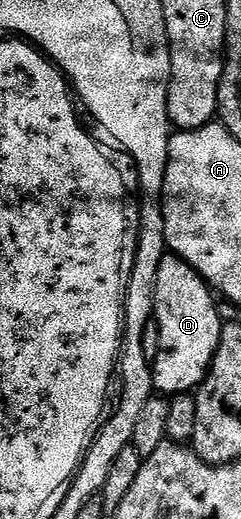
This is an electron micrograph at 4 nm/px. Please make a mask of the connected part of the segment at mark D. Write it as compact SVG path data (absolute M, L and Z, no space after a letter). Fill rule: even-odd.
M168 255L160 263L160 271L156 275L156 291L154 292L154 316L152 318L155 323L160 327L160 351L156 355L156 359L152 362L152 368L154 370L154 387L159 394L162 395L175 395L178 393L189 393L197 390L201 386L202 382L207 380L210 376L210 365L213 363L214 358L218 356L218 345L224 339L224 322L220 315L217 314L219 302L216 300L215 294L212 292L206 280L200 276L200 274L193 269L188 263L184 263L184 259L179 257Z

